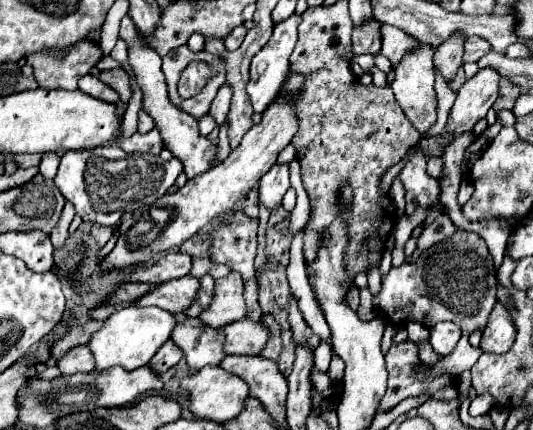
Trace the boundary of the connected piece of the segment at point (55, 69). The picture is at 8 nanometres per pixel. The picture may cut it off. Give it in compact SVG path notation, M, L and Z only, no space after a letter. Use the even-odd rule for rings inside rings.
M78 41L60 55L48 55L48 51L40 51L30 55L30 63L34 67L34 77L40 87L46 89L78 89L78 79L90 73L90 69L100 61L102 51L98 43Z

